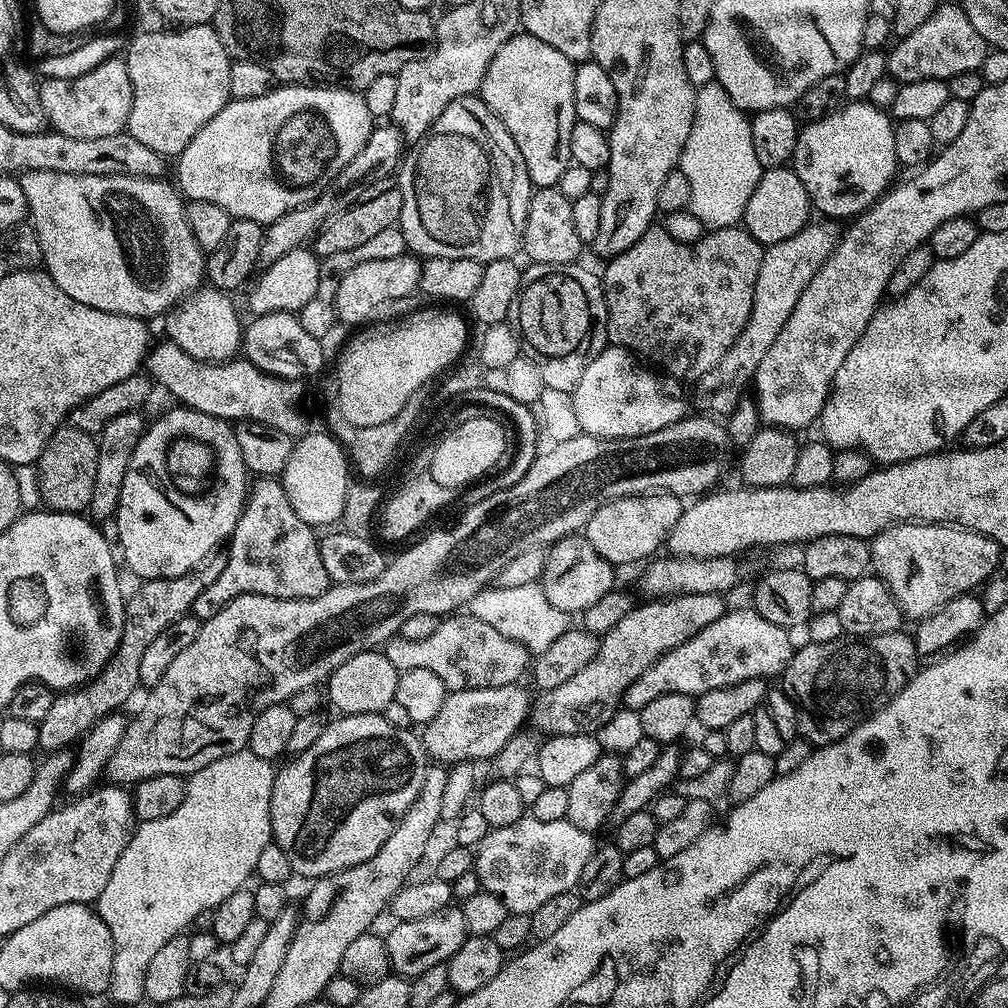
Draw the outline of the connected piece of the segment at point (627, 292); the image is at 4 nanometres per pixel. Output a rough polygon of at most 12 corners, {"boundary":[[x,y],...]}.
{"boundary":[[648,228],[602,271],[608,344],[681,382],[734,346],[765,245]]}

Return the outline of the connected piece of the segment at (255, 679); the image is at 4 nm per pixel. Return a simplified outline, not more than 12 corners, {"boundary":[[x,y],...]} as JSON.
{"boundary":[[707,414],[545,447],[370,582],[234,598],[127,721],[107,779],[187,778],[254,718],[444,618],[611,500],[699,498]]}

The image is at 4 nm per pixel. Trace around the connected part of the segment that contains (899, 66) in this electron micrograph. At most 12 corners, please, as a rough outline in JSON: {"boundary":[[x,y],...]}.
{"boundary":[[941,3],[891,45],[900,84],[980,69],[988,44],[959,3]]}

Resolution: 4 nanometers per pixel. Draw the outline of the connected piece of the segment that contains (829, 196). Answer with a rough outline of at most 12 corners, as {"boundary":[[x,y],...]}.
{"boundary":[[845,103],[801,127],[809,205],[855,218],[897,179],[893,117]]}

